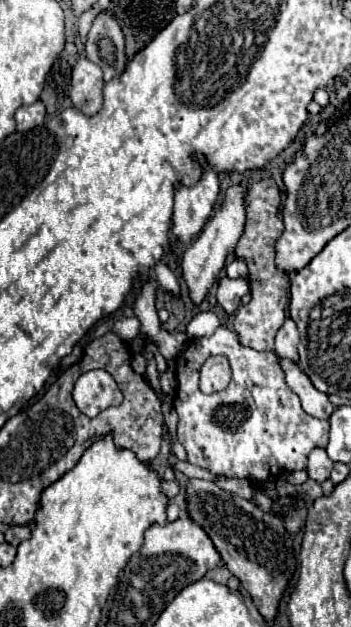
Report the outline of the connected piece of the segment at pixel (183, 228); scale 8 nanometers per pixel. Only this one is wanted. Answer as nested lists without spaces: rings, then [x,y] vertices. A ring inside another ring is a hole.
[[[204,165],[204,175],[194,187],[178,187],[174,203],[174,225],[172,235],[180,243],[192,241],[208,217],[212,215],[214,203],[218,199],[218,175]]]

